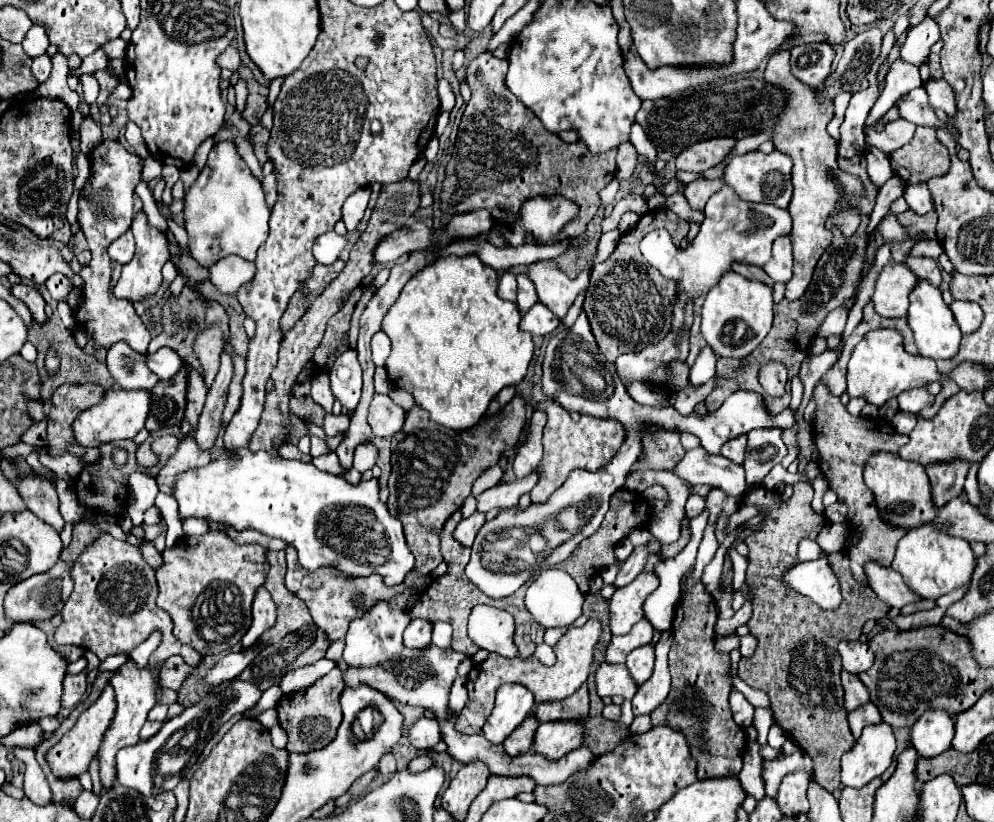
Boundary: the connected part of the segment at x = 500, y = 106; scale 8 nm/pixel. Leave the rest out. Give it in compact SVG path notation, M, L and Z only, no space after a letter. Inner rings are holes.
M488 53L478 55L466 65L466 81L472 99L460 119L454 153L446 165L440 209L450 215L486 209L494 221L498 221L496 225L508 225L508 221L520 213L520 205L528 201L528 197L560 193L580 207L576 221L564 227L564 237L578 237L586 231L588 221L602 205L598 197L600 189L614 179L616 149L590 155L580 141L572 145L562 143L558 135L546 131L530 109L506 89L506 71L508 61Z

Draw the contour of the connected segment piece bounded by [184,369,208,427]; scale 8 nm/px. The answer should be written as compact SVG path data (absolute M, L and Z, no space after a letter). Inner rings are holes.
M186 369L188 371L188 405L186 405L186 419L192 427L196 427L196 421L198 421L198 415L204 407L204 401L206 401L206 385L204 385L204 379L200 377L200 373L196 373L196 369Z

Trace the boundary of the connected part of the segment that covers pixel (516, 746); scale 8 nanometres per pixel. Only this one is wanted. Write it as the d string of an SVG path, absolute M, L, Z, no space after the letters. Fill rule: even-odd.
M526 717L524 723L512 735L508 735L508 741L502 743L504 745L504 751L510 757L518 757L518 755L528 753L528 749L532 747L532 737L534 737L536 727L538 727L536 717Z

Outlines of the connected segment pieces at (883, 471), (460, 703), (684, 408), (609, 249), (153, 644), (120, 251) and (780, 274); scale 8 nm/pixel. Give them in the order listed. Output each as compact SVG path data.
M884 451L874 453L864 465L864 481L866 481L866 487L876 497L880 515L890 525L912 529L912 527L932 521L932 517L936 517L938 513L938 509L932 503L930 481L928 481L926 469L916 461L904 461L898 455L884 453Z
M456 677L454 679L454 685L450 689L450 707L460 713L460 709L466 705L466 699L468 699L468 693L464 689L464 679Z
M714 376L708 383L695 388L688 384L684 389L677 392L674 407L683 415L691 414L695 406L704 401L716 385L717 377Z
M617 228L601 235L592 269L596 264L604 262L613 253L619 238L620 232Z
M152 633L152 637L148 637L144 643L140 643L132 653L130 653L130 659L134 661L134 665L138 669L144 669L146 663L148 663L148 657L152 655L152 651L158 647L160 643L160 633Z
M126 231L124 235L120 235L116 241L110 243L108 247L108 255L112 261L118 261L118 263L128 263L134 255L134 237L132 237L132 231Z
M790 235L778 237L772 247L772 259L762 267L774 283L788 283L792 277L792 245Z

